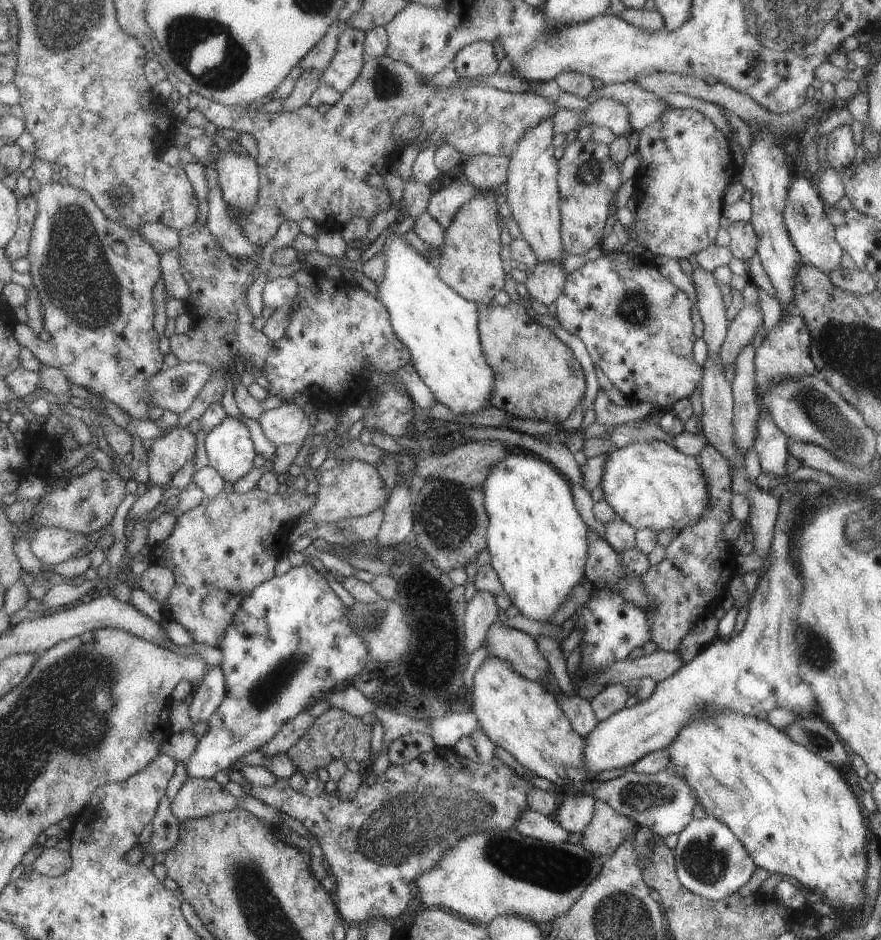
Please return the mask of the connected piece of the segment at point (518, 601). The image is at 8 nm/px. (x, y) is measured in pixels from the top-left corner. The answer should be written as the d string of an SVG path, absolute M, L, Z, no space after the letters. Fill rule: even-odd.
M527 452L525 454L507 453L492 466L484 484L479 486L483 493L484 509L488 518L487 549L490 565L500 577L503 592L510 598L521 615L532 621L549 623L549 617L561 606L575 584L584 576L585 548L588 548L587 526L577 514L569 486L563 476L551 463Z

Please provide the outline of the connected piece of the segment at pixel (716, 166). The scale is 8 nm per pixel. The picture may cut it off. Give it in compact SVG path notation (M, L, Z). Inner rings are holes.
M669 107L656 121L644 126L643 129L638 130L639 133L639 146L637 150L640 154L640 163L633 178L634 178L634 194L632 197L632 210L635 214L635 221L631 224L632 230L637 230L635 240L645 246L653 254L658 256L666 256L672 259L687 258L690 254L697 254L700 250L707 248L710 244L714 244L715 234L719 230L719 214L721 214L721 194L723 188L733 180L735 176L735 166L733 166L733 158L727 146L725 136L711 124L711 120L707 120L702 113L694 109L680 109Z

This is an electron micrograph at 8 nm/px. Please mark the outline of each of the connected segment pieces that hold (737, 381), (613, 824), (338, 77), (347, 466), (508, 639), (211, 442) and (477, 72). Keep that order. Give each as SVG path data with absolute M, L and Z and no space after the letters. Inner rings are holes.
M747 343L735 357L733 362L734 378L730 383L734 400L732 425L734 443L744 454L752 446L758 404L754 384L754 348Z
M595 801L587 826L580 832L579 845L594 855L611 856L627 837L635 834L626 816L617 814L606 802Z
M351 27L341 31L336 42L336 52L329 66L320 74L321 83L342 93L357 80L365 59L365 36L364 31Z
M327 457L315 469L316 478L319 479L321 473L325 470L333 470L337 480L335 484L329 486L323 485L321 480L318 480L316 499L313 506L304 514L304 520L317 523L334 523L341 519L360 517L383 507L388 500L389 490L384 486L384 481L380 477L379 471L372 464L351 459L337 461Z
M499 619L487 628L484 642L489 657L511 663L523 678L541 683L545 674L551 674L547 661L537 651L535 638L504 625Z
M229 415L206 432L204 450L208 467L213 467L224 481L232 484L249 472L255 456L245 424Z
M475 41L465 45L453 58L452 68L457 75L474 79L492 75L499 61L493 55L493 47L487 41Z

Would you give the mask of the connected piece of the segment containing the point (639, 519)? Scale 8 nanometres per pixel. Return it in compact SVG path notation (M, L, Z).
M650 440L609 451L600 483L604 501L617 517L634 529L652 531L693 526L708 509L708 487L696 457L684 455L669 443Z

